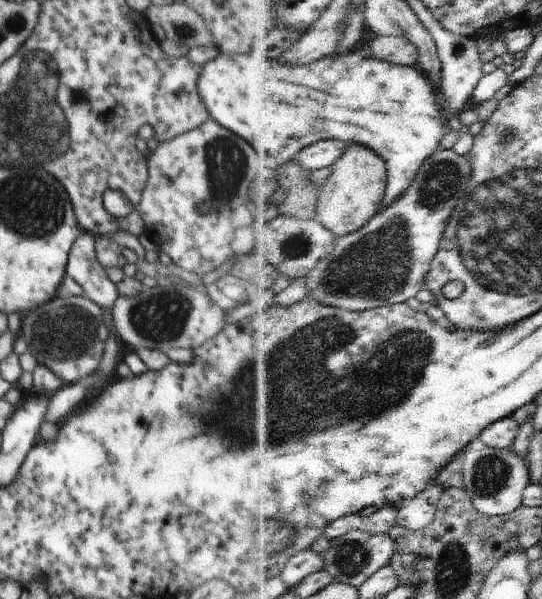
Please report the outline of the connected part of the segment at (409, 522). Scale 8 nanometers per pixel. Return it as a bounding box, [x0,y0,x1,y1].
[396,482,445,530]

